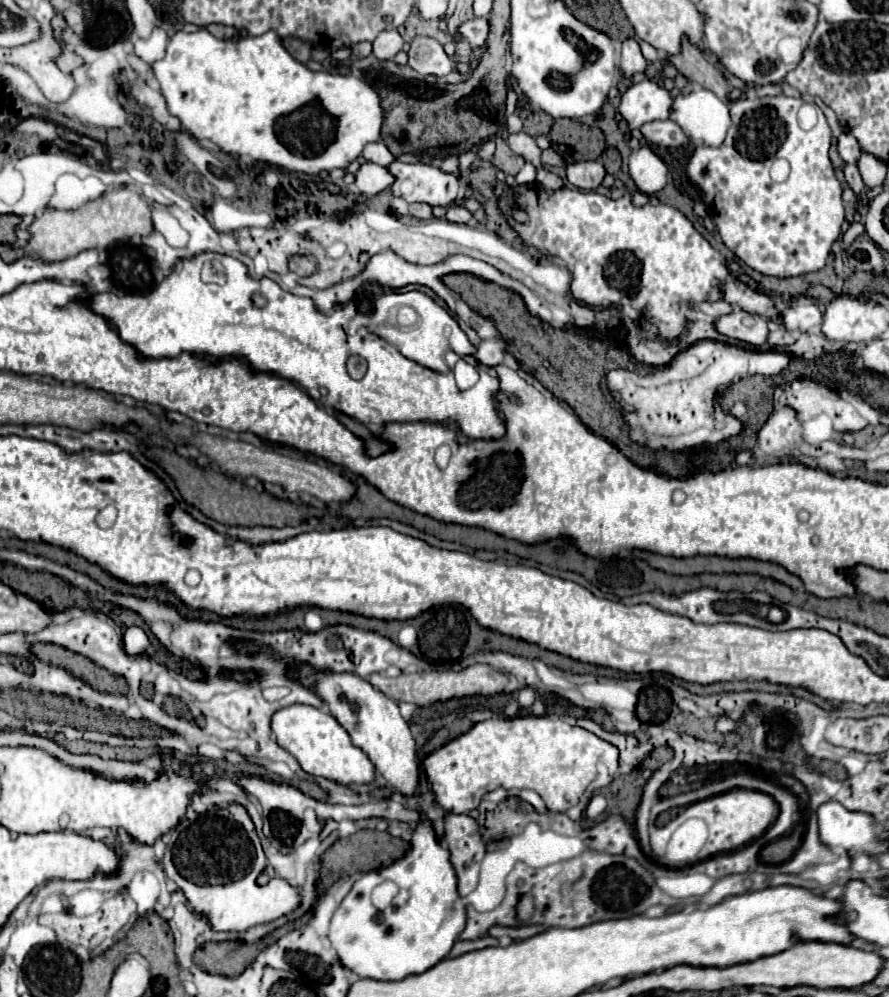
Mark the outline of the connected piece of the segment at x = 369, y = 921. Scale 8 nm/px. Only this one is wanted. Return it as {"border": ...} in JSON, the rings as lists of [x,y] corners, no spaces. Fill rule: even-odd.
{"border":[[[422,814],[418,826],[412,830],[410,848],[406,850],[406,854],[386,868],[362,874],[362,878],[352,886],[352,890],[346,894],[346,898],[342,900],[340,908],[332,918],[328,938],[332,942],[332,948],[336,948],[342,964],[356,976],[372,980],[404,980],[406,976],[430,970],[434,964],[446,958],[450,948],[454,946],[454,940],[458,940],[460,932],[464,930],[464,926],[466,926],[466,910],[456,892],[456,874],[450,864],[450,852],[444,846],[442,838],[436,834],[432,820],[426,814]],[[384,880],[396,882],[398,894],[390,902],[390,906],[378,910],[370,900],[370,892]]]}

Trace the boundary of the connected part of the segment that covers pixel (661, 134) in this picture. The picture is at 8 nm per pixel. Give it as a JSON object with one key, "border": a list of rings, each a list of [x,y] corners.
{"border":[[[660,120],[660,122],[652,122],[652,124],[644,124],[642,134],[650,144],[658,144],[658,146],[678,148],[678,146],[688,144],[688,136],[684,136],[684,132],[680,132],[680,126],[672,120]]]}

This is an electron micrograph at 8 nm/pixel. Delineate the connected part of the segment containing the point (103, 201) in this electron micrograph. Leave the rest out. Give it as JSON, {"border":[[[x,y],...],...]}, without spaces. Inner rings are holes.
{"border":[[[118,188],[92,202],[86,202],[82,208],[72,212],[44,210],[30,224],[28,232],[32,234],[28,250],[38,254],[42,260],[56,262],[76,256],[82,250],[90,250],[90,248],[106,250],[112,248],[116,242],[128,240],[132,236],[148,236],[152,232],[152,220],[150,220],[150,208],[140,198],[138,192],[132,192],[128,188]]]}

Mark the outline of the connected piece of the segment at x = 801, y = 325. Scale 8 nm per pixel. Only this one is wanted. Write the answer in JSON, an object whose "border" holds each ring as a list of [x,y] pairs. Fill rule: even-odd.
{"border":[[[798,296],[798,300],[788,300],[788,306],[780,308],[784,316],[784,328],[796,332],[814,332],[822,326],[822,312],[818,304],[808,296]]]}

